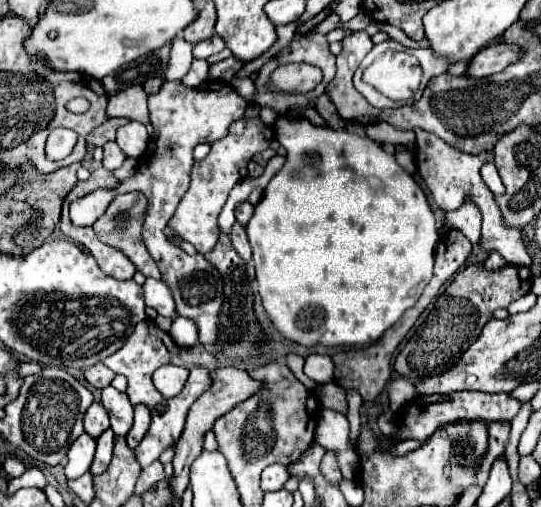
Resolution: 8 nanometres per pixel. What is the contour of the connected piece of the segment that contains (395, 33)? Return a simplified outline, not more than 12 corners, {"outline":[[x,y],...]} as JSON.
{"outline":[[387,23],[380,30],[407,48],[429,48],[426,38],[416,42],[408,38],[399,28]]}

